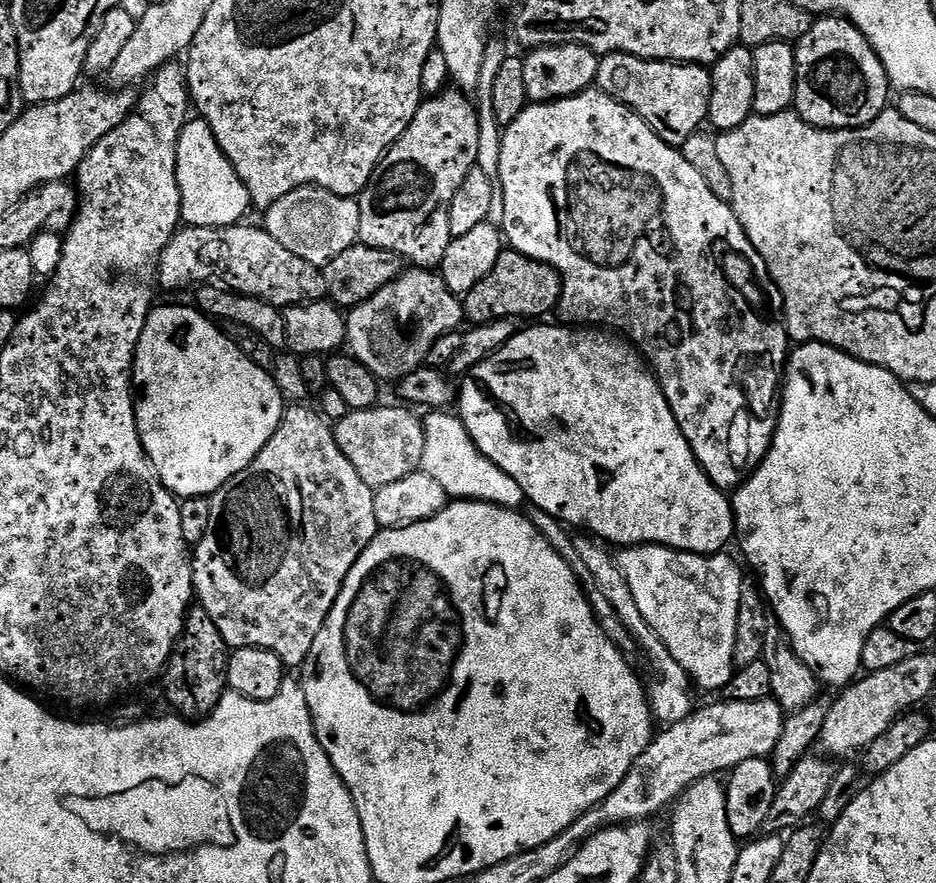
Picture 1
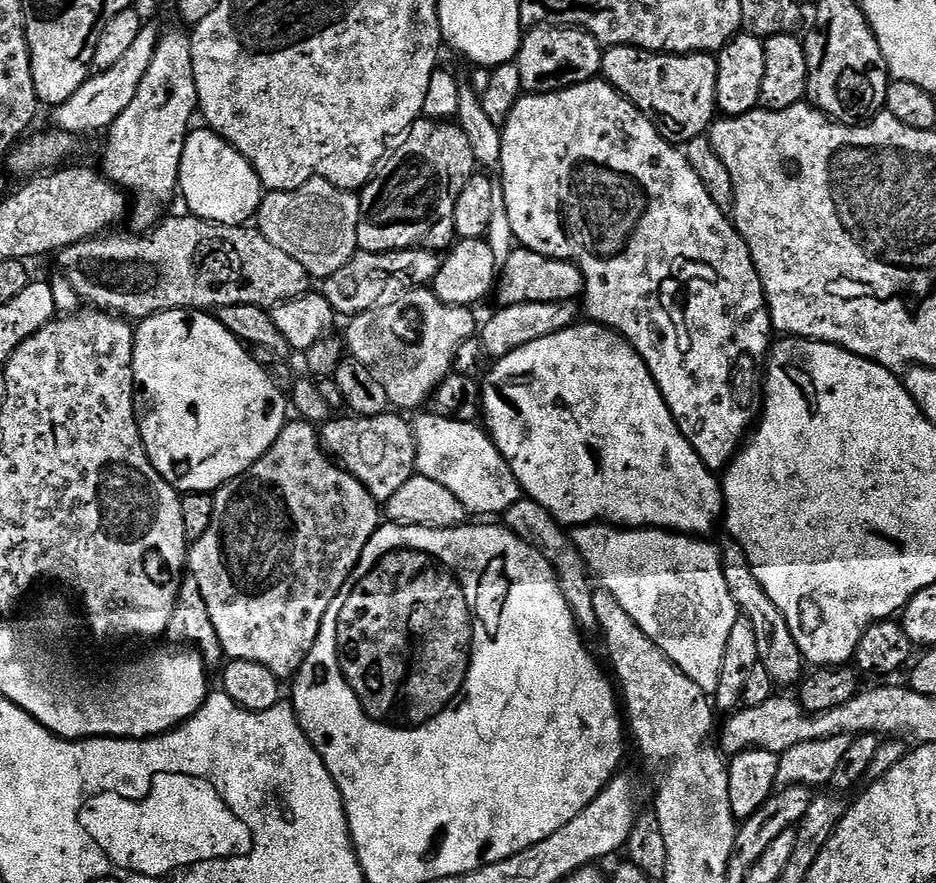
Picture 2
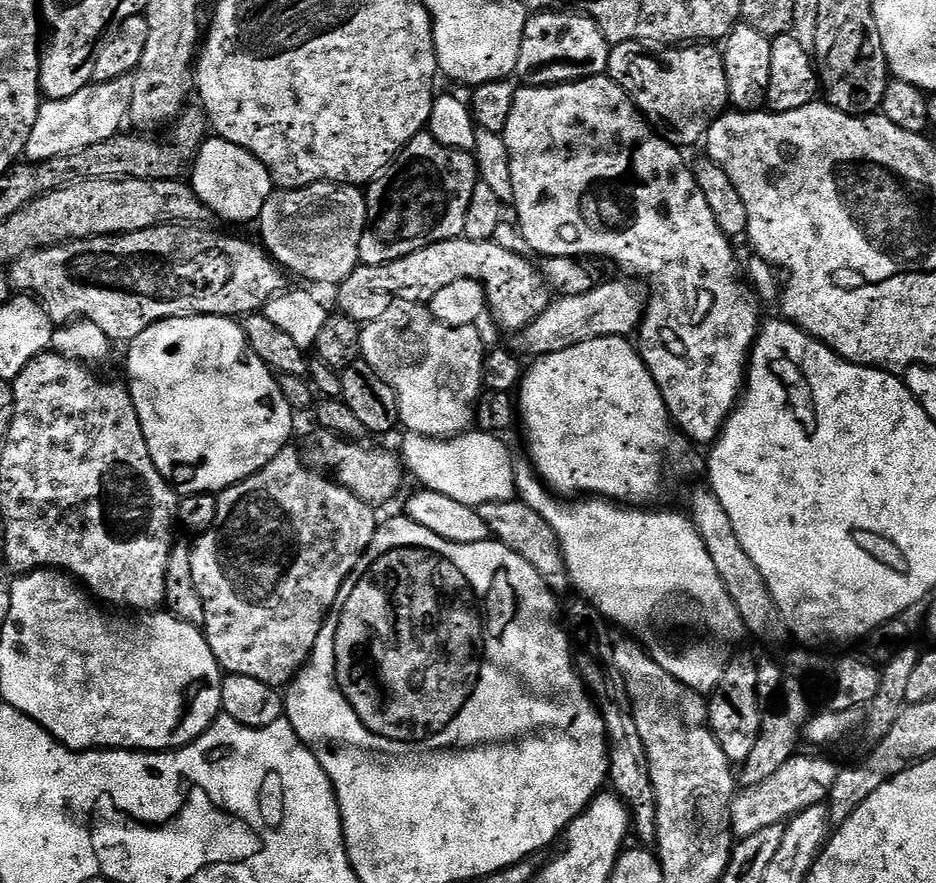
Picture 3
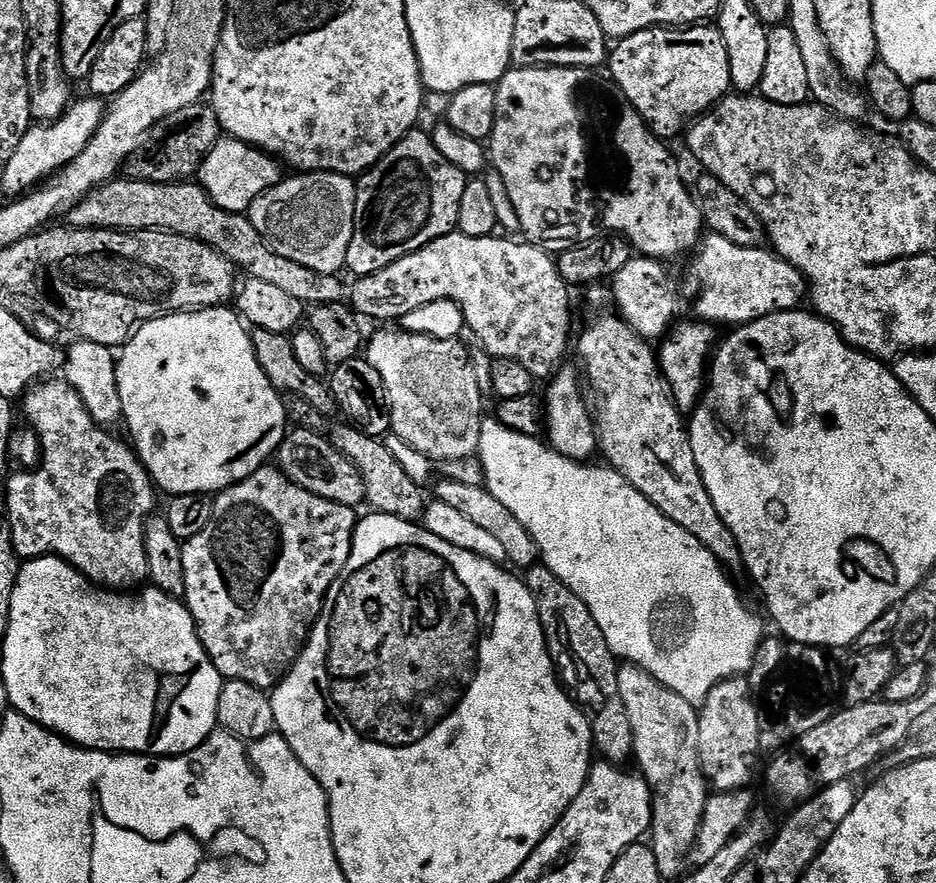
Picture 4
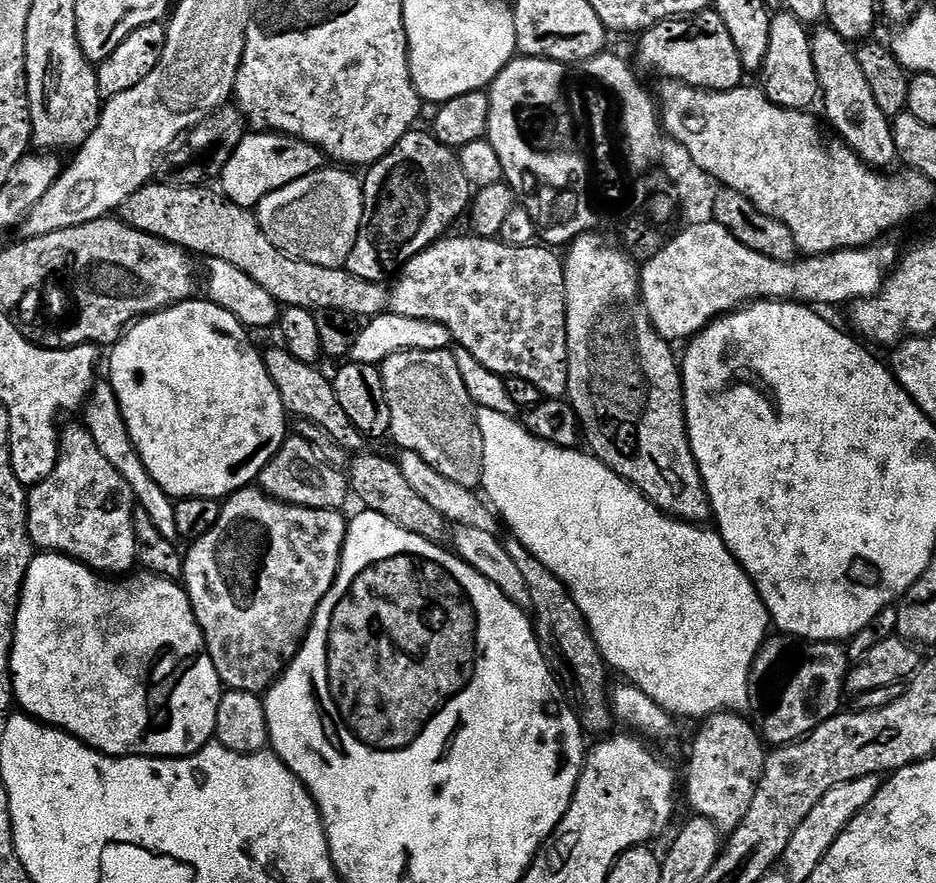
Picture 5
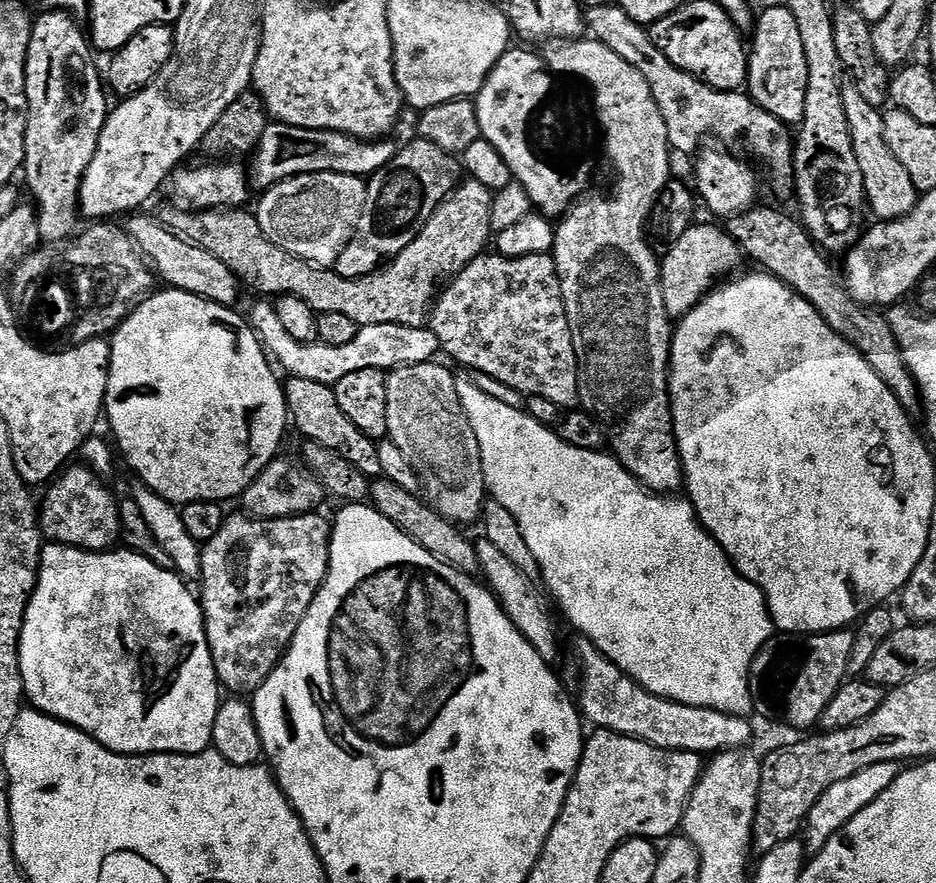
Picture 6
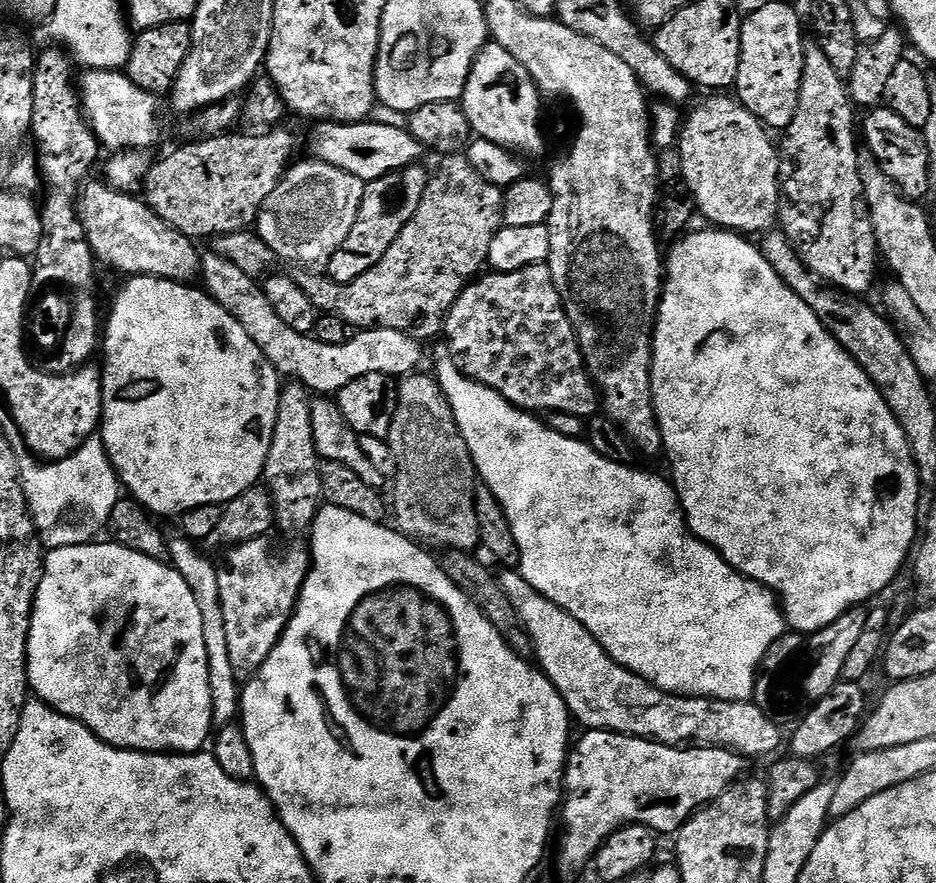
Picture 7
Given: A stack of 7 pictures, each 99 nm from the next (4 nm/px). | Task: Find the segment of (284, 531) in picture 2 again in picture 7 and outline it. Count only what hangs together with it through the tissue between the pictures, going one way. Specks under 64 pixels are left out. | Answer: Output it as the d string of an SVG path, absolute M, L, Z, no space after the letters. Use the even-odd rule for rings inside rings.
M267 539L247 540L233 544L223 553L224 561L217 567L218 594L221 598L223 621L226 626L226 643L229 650L230 664L238 678L251 678L270 658L274 646L280 640L284 627L290 622L292 611L300 597L300 588L308 577L310 552L307 547L296 544L285 552L268 552Z

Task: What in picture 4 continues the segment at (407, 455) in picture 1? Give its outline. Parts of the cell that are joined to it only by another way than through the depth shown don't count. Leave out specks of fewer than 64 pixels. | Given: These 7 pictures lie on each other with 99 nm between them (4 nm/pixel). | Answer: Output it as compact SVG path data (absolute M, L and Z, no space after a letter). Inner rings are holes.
M293 427L280 443L278 467L290 482L302 486L302 490L310 490L310 494L330 498L330 502L338 502L347 508L359 509L360 503L365 503L362 474L329 442L327 435Z

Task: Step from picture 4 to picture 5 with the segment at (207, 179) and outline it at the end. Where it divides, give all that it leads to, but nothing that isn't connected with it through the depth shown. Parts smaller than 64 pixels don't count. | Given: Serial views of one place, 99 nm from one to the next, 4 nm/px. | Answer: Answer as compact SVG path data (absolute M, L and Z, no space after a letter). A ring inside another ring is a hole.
M252 130L244 136L234 154L230 154L230 160L226 162L224 171L218 176L221 184L219 187L227 199L238 206L252 210L259 205L264 196L269 196L274 190L298 178L306 178L306 174L320 171L325 164L324 151L310 142L285 136L283 132Z

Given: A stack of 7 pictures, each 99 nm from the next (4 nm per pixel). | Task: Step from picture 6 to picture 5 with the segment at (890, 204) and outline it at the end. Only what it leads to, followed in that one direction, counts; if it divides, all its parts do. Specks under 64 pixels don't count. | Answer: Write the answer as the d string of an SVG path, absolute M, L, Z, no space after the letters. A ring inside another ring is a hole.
M830 26L817 27L810 39L816 81L820 87L819 99L822 104L824 100L824 112L836 127L835 135L864 163L877 170L891 169L888 167L898 160L892 124L888 115L878 110L878 102L874 102L874 94L870 94L870 86L866 86L866 74L862 74L853 45Z

